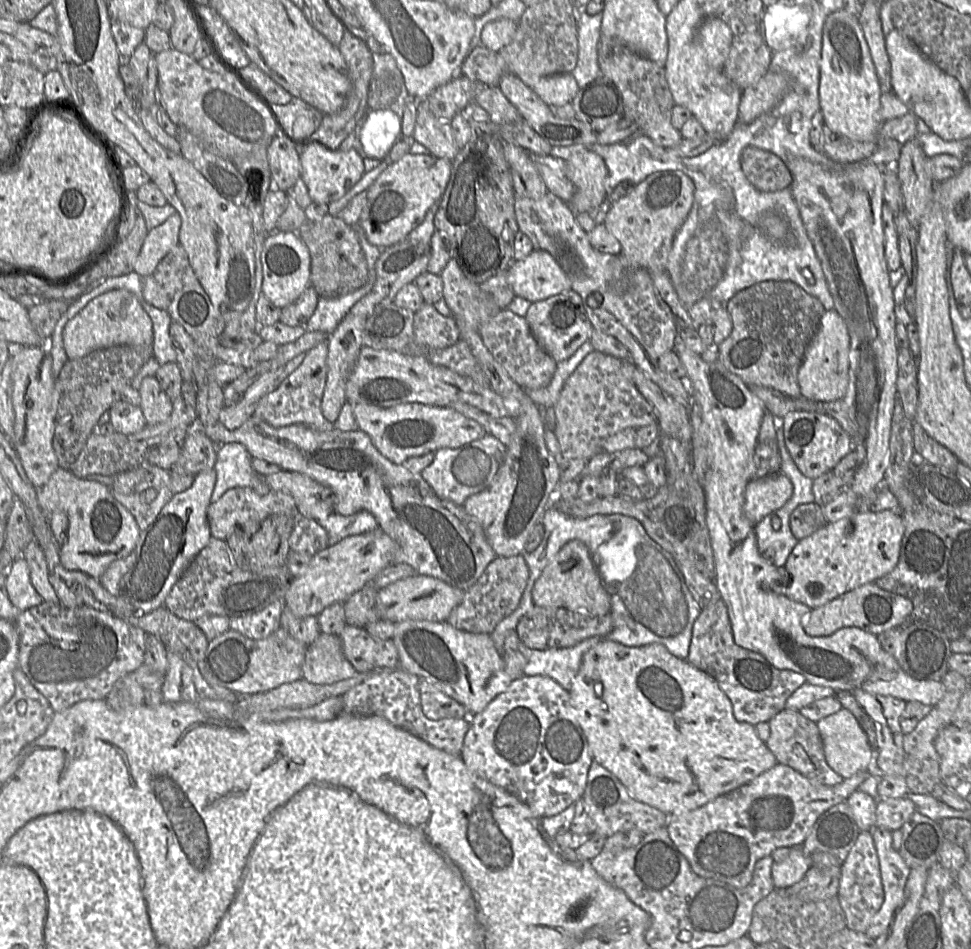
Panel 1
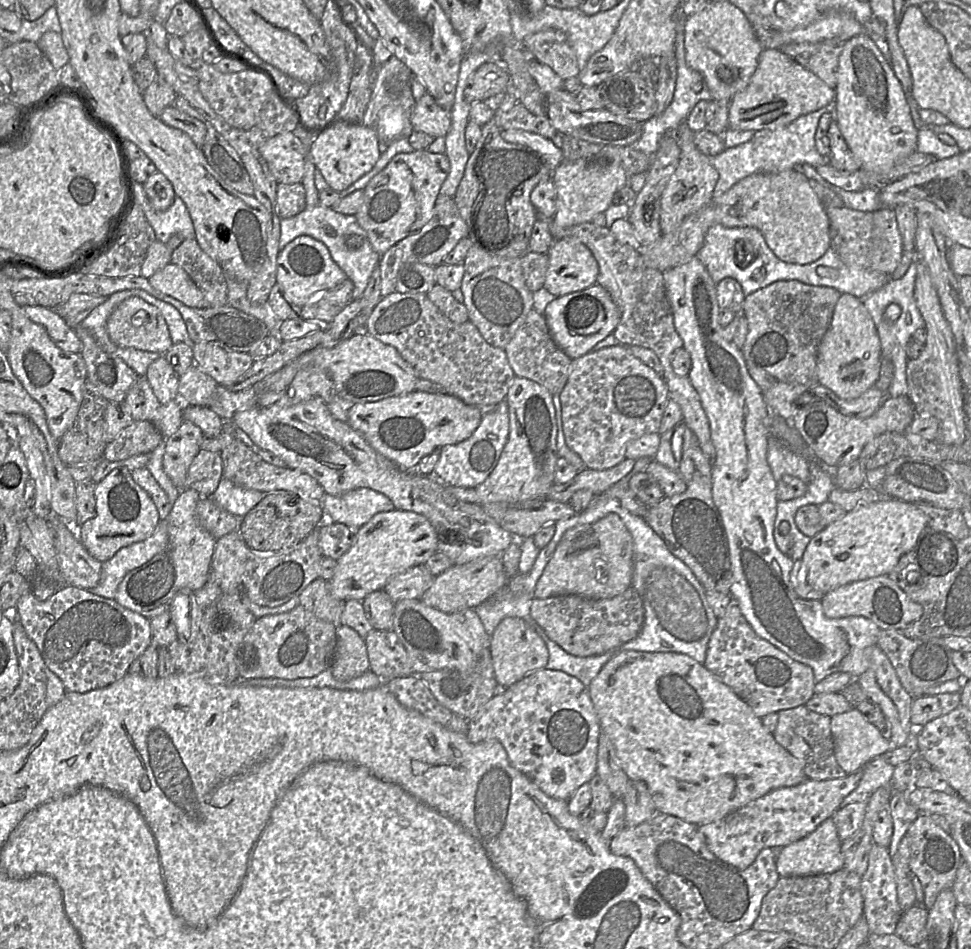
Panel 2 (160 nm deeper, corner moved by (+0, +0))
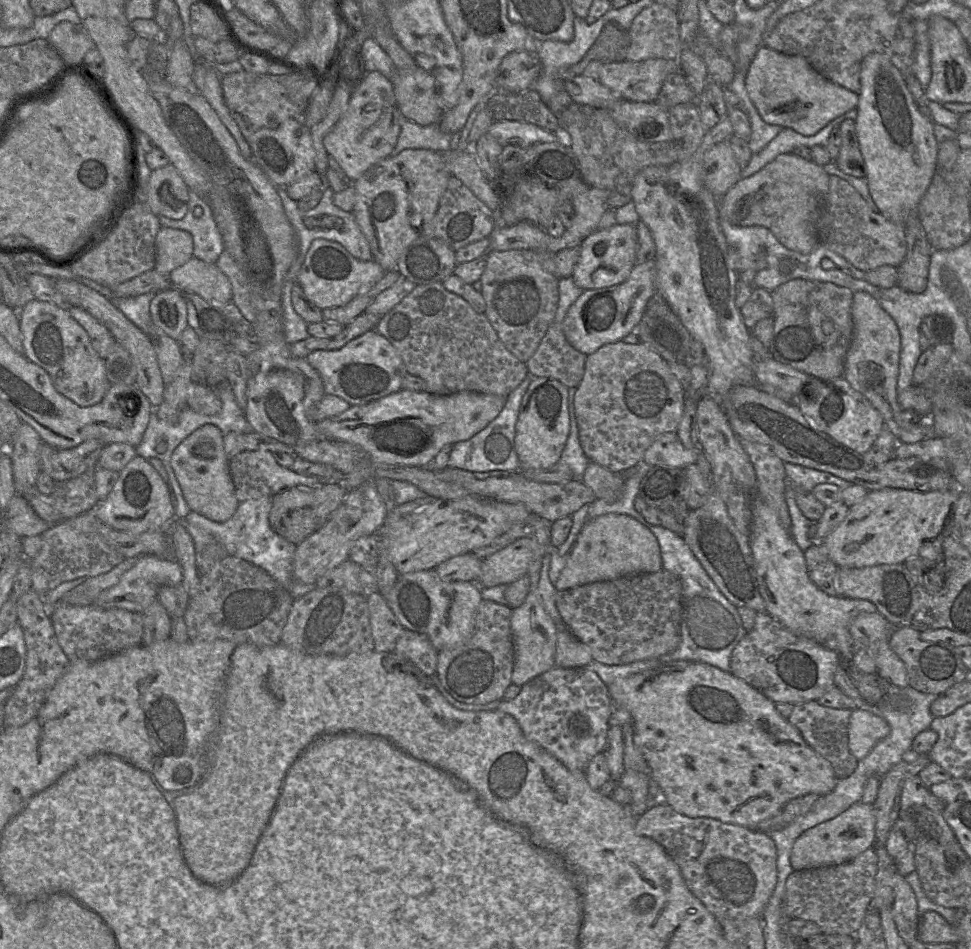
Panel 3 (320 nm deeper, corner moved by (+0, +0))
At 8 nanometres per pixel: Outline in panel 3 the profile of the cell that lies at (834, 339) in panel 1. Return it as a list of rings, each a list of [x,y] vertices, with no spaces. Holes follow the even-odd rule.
[[[863,291],[854,293],[851,314],[853,337],[845,357],[842,377],[882,415],[886,426],[899,443],[913,444],[927,437],[935,437],[929,419],[910,428],[902,428],[898,425],[898,416],[902,411],[897,399],[901,337],[893,318],[872,295]]]

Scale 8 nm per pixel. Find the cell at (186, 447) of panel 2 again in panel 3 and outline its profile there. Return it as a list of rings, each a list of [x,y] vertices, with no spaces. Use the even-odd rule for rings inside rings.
[[[206,424],[196,429],[176,447],[170,466],[191,511],[214,522],[225,522],[235,514],[240,502],[235,495],[229,460],[224,452],[224,434],[219,428]]]

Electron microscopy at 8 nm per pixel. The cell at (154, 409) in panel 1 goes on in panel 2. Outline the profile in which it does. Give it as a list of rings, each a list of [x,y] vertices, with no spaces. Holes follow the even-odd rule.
[[[160,355],[149,365],[145,377],[161,405],[168,404],[178,398],[180,377],[167,362],[164,355]]]

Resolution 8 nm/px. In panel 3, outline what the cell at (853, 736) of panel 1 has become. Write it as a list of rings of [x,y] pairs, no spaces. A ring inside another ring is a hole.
[[[864,709],[852,710],[848,726],[848,747],[857,760],[863,759],[889,734],[890,726],[879,715]]]

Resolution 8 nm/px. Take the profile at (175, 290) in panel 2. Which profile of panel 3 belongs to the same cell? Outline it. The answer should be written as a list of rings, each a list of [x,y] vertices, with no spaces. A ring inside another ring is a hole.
[[[192,257],[168,275],[176,289],[196,294],[212,303],[232,303],[229,280],[215,264]]]

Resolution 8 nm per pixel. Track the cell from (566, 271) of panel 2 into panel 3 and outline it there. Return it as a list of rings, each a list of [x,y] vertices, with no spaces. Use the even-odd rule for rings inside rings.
[[[617,224],[597,229],[579,243],[579,259],[571,278],[583,290],[611,287],[624,282],[637,263],[638,237],[635,224]]]

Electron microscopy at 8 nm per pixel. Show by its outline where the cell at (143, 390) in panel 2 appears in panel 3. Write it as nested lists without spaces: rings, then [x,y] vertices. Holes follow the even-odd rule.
[[[80,279],[53,280],[56,289],[64,296],[69,306],[81,307],[103,323],[117,342],[131,356],[135,367],[135,385],[145,394],[153,408],[157,408],[164,398],[165,384],[162,380],[154,344],[143,330],[129,320],[119,310],[111,297],[85,285]]]

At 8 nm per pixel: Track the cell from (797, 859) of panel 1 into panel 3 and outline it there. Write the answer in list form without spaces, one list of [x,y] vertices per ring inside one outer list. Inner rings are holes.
[[[859,801],[835,818],[804,831],[791,850],[791,866],[798,871],[849,862],[875,845],[875,824],[873,805]]]

